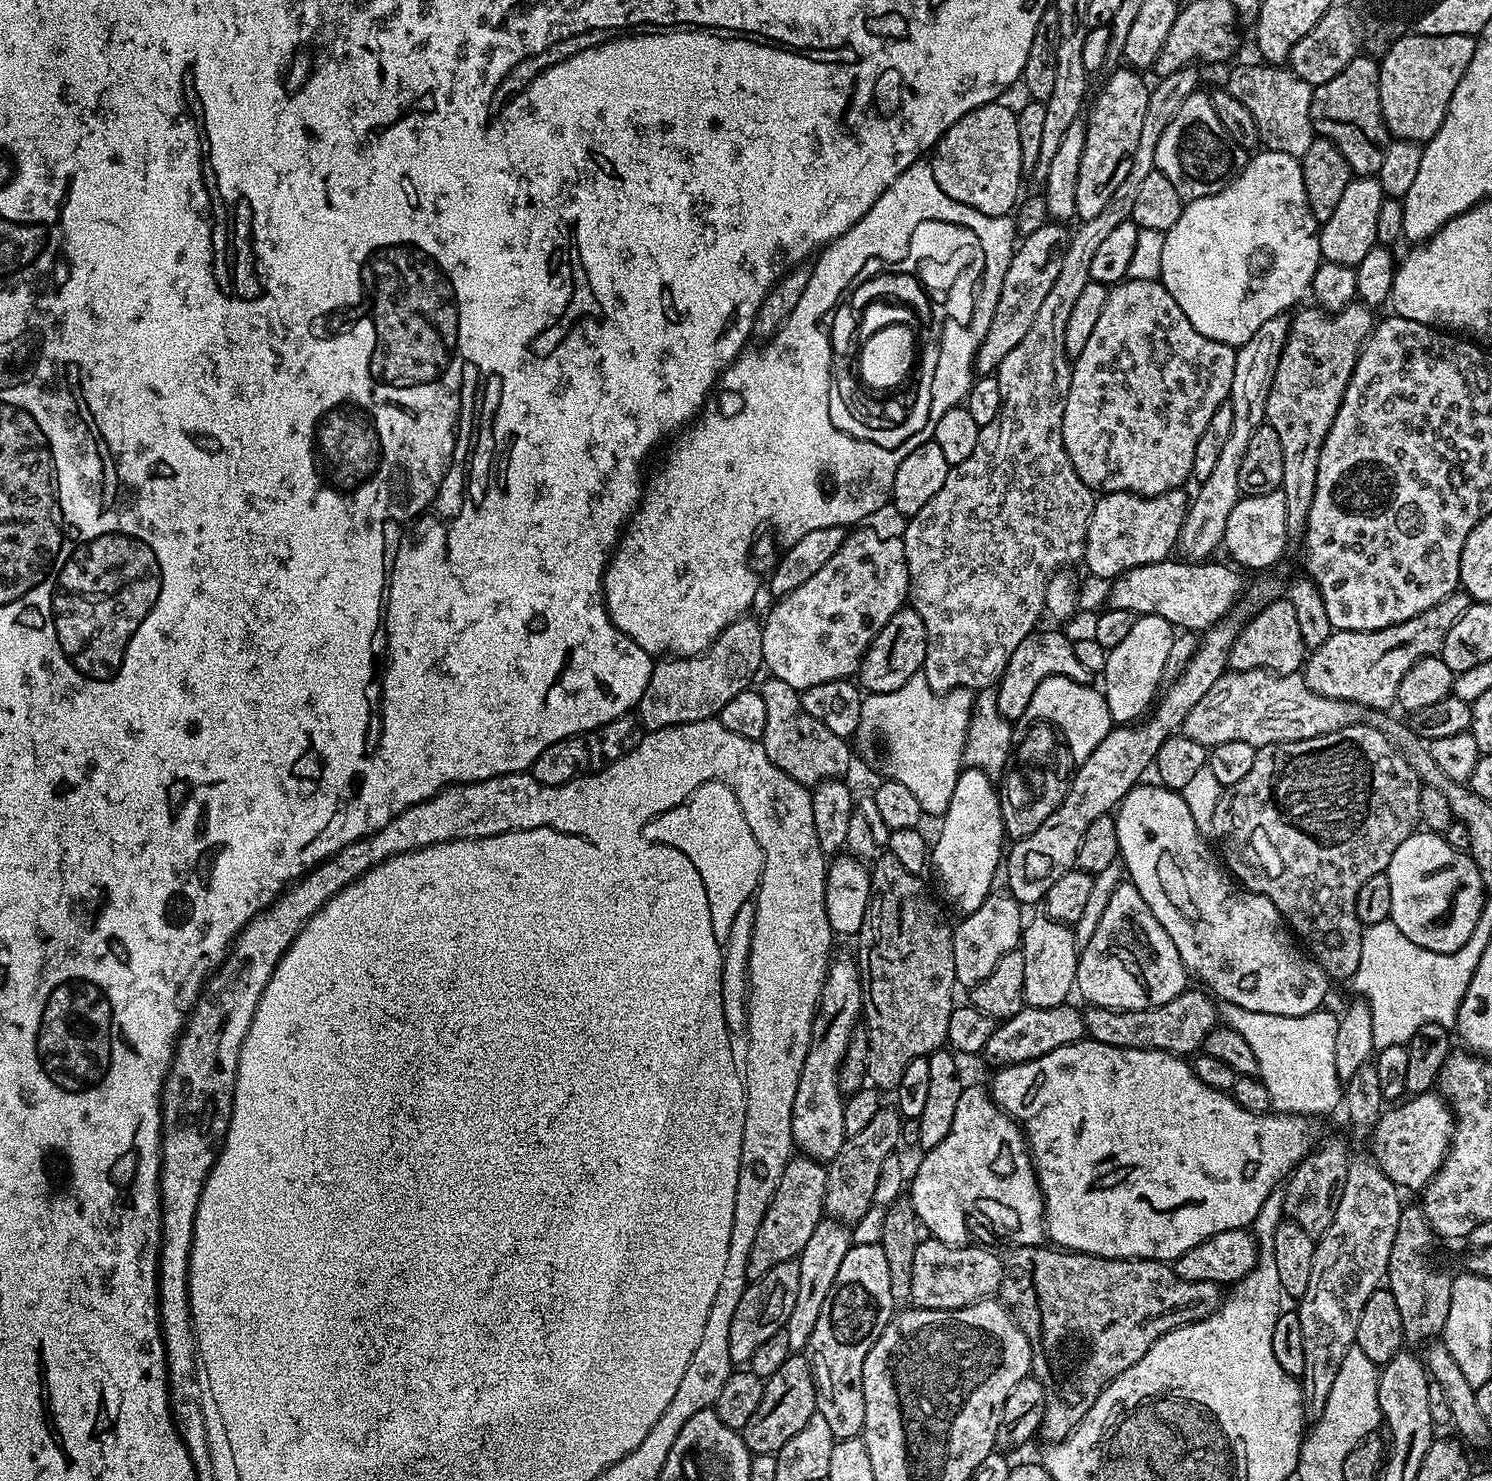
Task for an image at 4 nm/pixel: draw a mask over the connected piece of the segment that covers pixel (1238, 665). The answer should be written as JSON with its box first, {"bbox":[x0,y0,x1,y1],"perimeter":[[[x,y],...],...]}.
{"bbox":[1228,598,1306,676],"perimeter":[[[1277,598],[1271,600],[1269,604],[1260,609],[1251,617],[1249,624],[1245,623],[1236,636],[1234,646],[1230,650],[1228,659],[1229,669],[1233,672],[1245,672],[1246,670],[1266,670],[1275,672],[1278,676],[1290,676],[1301,671],[1306,660],[1306,649],[1302,642],[1302,634],[1298,627],[1298,617],[1294,611],[1292,601],[1287,598]]]}

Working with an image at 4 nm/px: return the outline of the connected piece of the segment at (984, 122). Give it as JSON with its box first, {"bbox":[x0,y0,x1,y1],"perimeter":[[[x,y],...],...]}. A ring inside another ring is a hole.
{"bbox":[930,102,1025,216],"perimeter":[[[1004,102],[983,104],[970,110],[970,114],[958,118],[958,122],[942,134],[936,147],[931,149],[930,163],[934,182],[938,182],[954,202],[962,202],[987,216],[1008,216],[1021,199],[1020,172],[1025,171],[1016,112],[1008,109]]]}

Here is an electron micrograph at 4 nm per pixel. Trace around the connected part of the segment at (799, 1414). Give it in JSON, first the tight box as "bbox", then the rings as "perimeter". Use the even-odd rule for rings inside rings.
{"bbox":[742,1354,816,1455],"perimeter":[[[791,1354],[782,1366],[768,1379],[764,1380],[762,1402],[758,1402],[758,1410],[750,1417],[750,1422],[742,1429],[742,1435],[748,1451],[758,1455],[770,1455],[779,1452],[812,1416],[816,1410],[816,1378],[812,1375],[809,1357],[804,1354]]]}

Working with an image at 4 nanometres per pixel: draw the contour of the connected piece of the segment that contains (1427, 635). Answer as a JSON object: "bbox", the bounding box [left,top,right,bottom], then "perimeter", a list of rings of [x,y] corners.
{"bbox":[1302,590,1469,710],"perimeter":[[[1457,590],[1442,598],[1438,606],[1430,606],[1430,610],[1422,610],[1422,614],[1414,618],[1382,630],[1334,630],[1322,646],[1311,649],[1302,668],[1304,681],[1310,690],[1326,698],[1358,704],[1364,710],[1388,710],[1396,704],[1398,682],[1406,678],[1406,670],[1422,658],[1439,654],[1442,642],[1446,642],[1446,634],[1450,634],[1450,626],[1466,614],[1469,603],[1468,593]]]}

